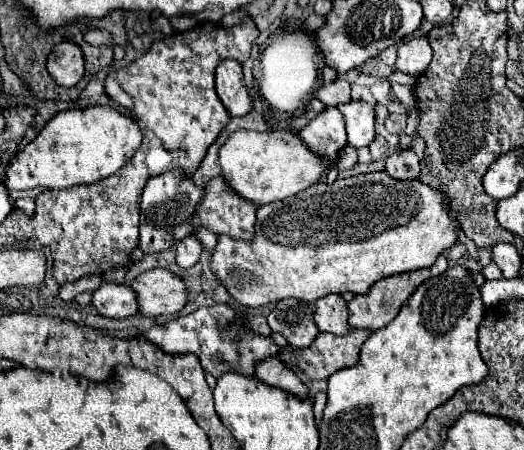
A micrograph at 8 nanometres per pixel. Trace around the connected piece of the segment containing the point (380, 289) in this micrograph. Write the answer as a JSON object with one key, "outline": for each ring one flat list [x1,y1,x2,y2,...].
{"outline":[[440,255,436,259,436,263,428,269,418,269,418,271,412,271,412,273,400,273,400,275,392,275,392,277,386,277,386,279,380,279,372,285,370,293,366,295,356,295,350,303,348,303,348,309,350,309,350,317,348,317,348,323,352,329,368,329,368,331,376,331,380,327,386,327,400,311,400,307,406,303,406,299,414,293,414,289,424,283,426,279,430,277,436,277,436,275,442,275,446,273,448,269,448,261,444,255]]}

